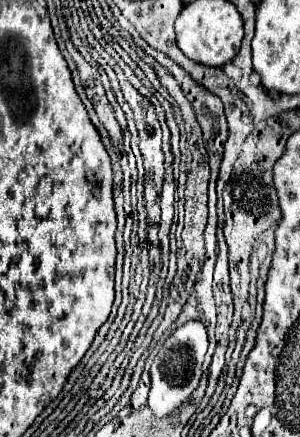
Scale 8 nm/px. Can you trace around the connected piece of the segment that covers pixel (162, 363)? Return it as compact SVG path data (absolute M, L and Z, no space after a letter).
M202 321L184 323L164 341L164 345L160 347L156 359L150 367L152 385L150 385L150 395L148 395L148 407L152 411L156 411L156 417L166 417L168 413L172 413L198 387L206 349L208 349L208 333L206 333L206 325Z

